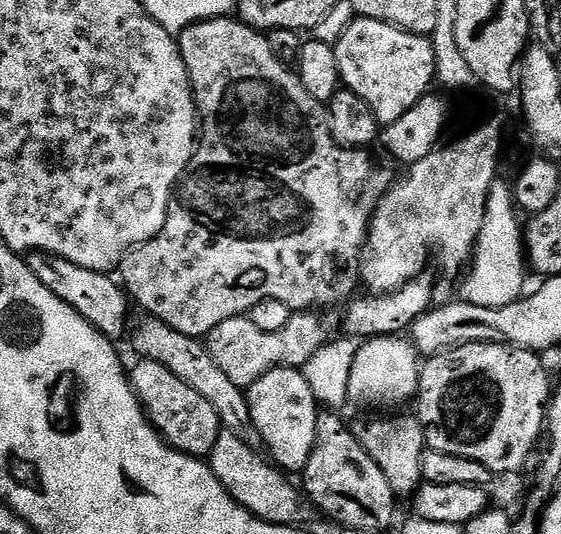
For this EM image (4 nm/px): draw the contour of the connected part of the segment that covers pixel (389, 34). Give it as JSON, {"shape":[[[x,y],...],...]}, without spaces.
{"shape":[[[355,17],[333,44],[337,78],[344,90],[366,103],[378,124],[399,121],[424,95],[430,94],[435,81],[435,51],[432,38],[401,31],[395,25]]]}

